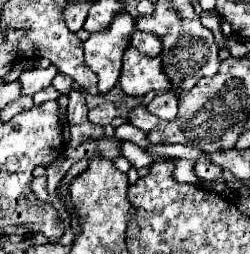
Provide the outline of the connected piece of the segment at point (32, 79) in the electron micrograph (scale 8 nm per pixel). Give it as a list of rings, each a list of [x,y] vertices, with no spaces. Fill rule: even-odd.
[[[48,66],[48,68],[36,68],[36,70],[28,70],[28,72],[22,72],[20,74],[20,80],[22,80],[22,92],[24,94],[36,94],[38,90],[46,88],[52,84],[54,76],[58,74],[56,66]]]

